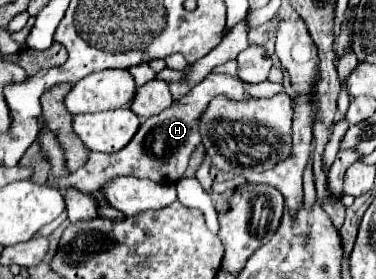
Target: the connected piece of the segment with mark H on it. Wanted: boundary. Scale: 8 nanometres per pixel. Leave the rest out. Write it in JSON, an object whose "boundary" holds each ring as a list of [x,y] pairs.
{"boundary":[[[209,74],[201,84],[197,84],[195,88],[191,88],[191,92],[185,94],[181,100],[177,100],[173,106],[169,106],[167,110],[163,110],[163,112],[157,114],[157,116],[147,118],[147,120],[139,126],[135,138],[133,138],[123,150],[119,150],[119,152],[115,152],[115,154],[91,152],[91,154],[89,154],[89,160],[87,160],[87,164],[85,164],[83,168],[71,172],[67,178],[59,178],[59,180],[49,178],[49,180],[53,182],[53,186],[59,186],[59,188],[75,186],[75,188],[79,188],[79,190],[83,190],[83,192],[89,192],[89,194],[99,194],[99,190],[101,190],[109,180],[119,178],[119,176],[149,178],[149,180],[159,182],[159,184],[177,184],[179,180],[183,180],[183,174],[185,174],[185,170],[187,170],[187,166],[189,166],[191,154],[193,154],[195,148],[201,144],[201,134],[199,134],[201,114],[207,110],[209,102],[211,102],[213,98],[217,98],[217,96],[225,96],[225,98],[229,98],[229,100],[243,100],[243,98],[245,98],[245,92],[243,92],[241,80],[239,80],[239,78],[231,78],[229,74]]]}

